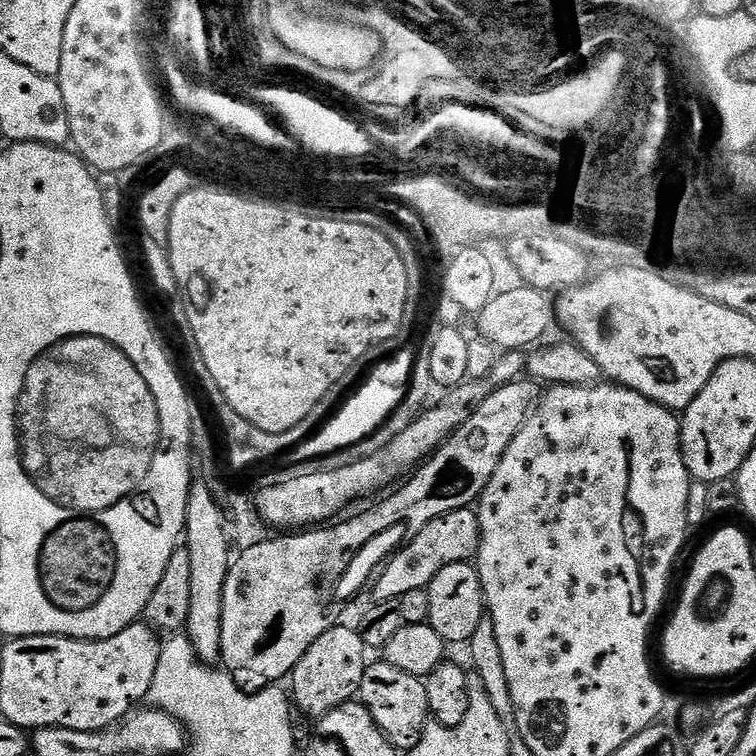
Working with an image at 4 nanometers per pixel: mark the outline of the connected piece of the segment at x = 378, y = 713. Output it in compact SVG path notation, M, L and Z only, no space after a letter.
M386 662L379 663L369 663L365 667L358 693L359 703L367 708L378 730L382 730L382 734L397 750L418 746L424 733L424 725L430 720L423 679L406 674Z

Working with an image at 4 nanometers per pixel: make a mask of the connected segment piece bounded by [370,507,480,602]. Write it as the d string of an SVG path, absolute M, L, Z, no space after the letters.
M471 507L434 518L383 565L382 571L371 585L370 591L372 590L373 596L371 599L376 602L399 601L400 596L407 594L409 590L427 588L434 574L438 574L438 570L455 564L467 564L479 551L480 523Z

